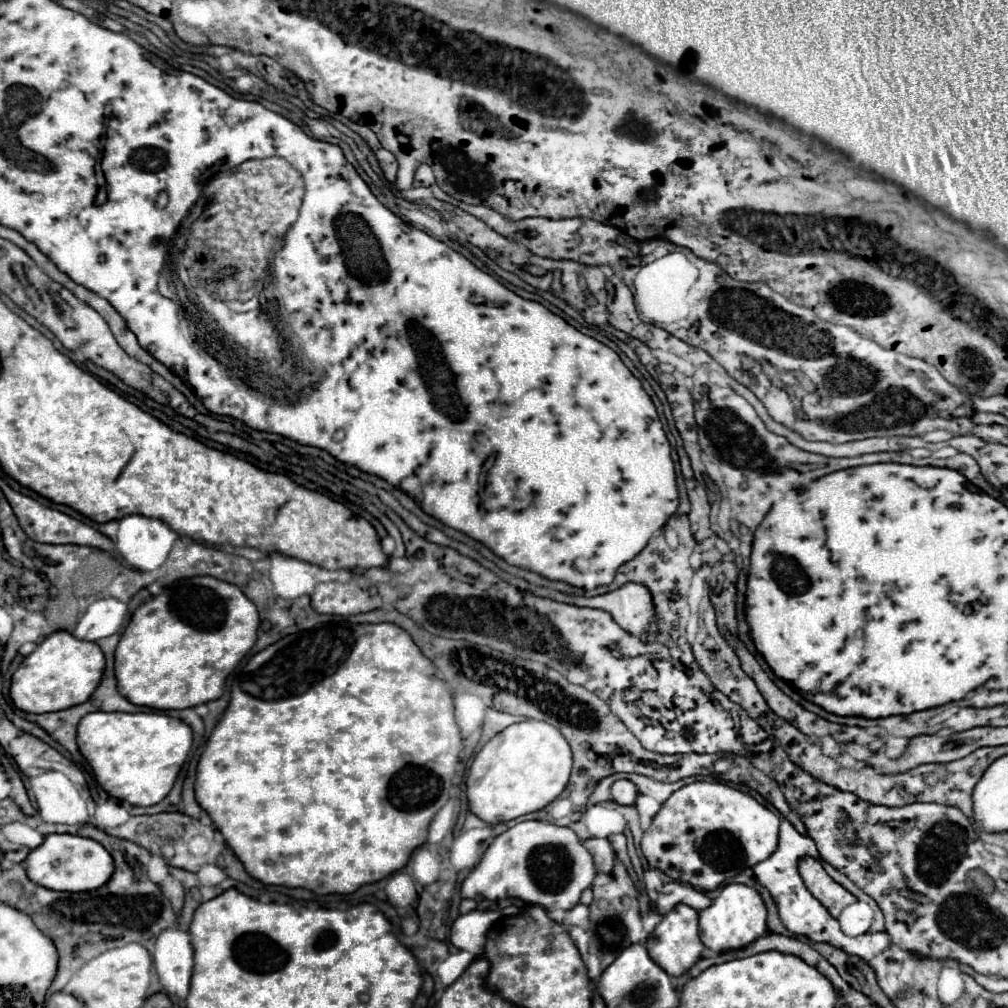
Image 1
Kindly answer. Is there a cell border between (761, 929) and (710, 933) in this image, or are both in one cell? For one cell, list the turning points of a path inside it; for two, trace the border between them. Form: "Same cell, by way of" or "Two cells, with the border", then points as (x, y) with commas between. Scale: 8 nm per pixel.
Same cell, by way of (756, 919), (737, 922)

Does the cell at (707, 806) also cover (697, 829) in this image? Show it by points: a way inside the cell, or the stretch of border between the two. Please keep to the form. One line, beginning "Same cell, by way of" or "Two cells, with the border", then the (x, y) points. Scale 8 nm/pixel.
Same cell, by way of (696, 820)

